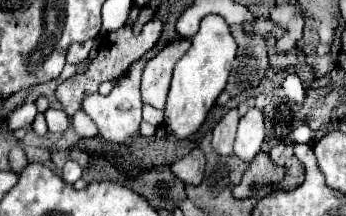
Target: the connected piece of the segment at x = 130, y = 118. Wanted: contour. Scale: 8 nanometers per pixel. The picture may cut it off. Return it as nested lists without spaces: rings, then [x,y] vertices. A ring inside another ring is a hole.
[[[160,43],[156,47],[152,47],[148,53],[144,53],[144,57],[140,57],[138,61],[134,61],[126,73],[122,73],[116,81],[114,81],[114,87],[108,95],[100,95],[100,93],[92,93],[92,95],[86,95],[84,101],[82,101],[82,109],[94,119],[94,123],[98,125],[98,131],[100,135],[110,141],[110,143],[122,143],[126,141],[128,137],[132,137],[134,133],[138,133],[138,127],[140,127],[140,121],[142,121],[142,101],[140,101],[140,77],[142,77],[142,69],[144,65],[154,57],[158,55],[158,51],[166,45]]]

